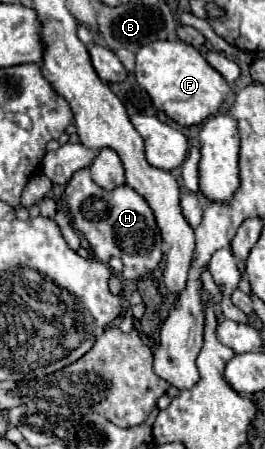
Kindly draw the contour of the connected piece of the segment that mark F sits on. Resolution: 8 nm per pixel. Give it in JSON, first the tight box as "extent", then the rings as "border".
{"extent":[136,40,230,126],"border":[[[156,40],[146,44],[136,54],[136,80],[148,92],[152,104],[180,126],[194,126],[216,114],[230,92],[228,82],[214,70],[206,58],[182,40]]]}

